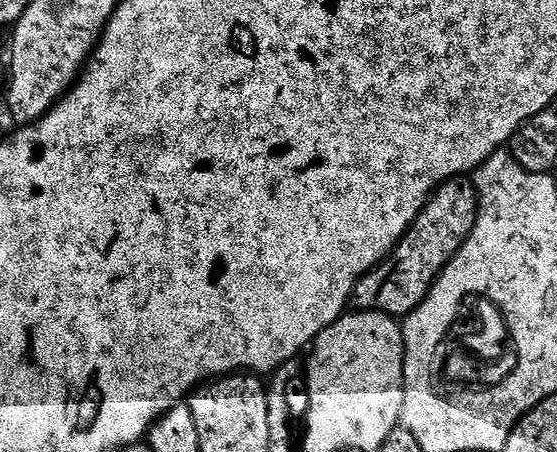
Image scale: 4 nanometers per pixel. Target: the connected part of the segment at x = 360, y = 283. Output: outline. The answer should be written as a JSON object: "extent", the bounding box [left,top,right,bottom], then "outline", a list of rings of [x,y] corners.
{"extent":[349,176,477,319],"outline":[[[468,176],[452,177],[437,186],[429,202],[421,208],[421,213],[413,221],[413,226],[405,232],[404,237],[394,247],[392,253],[377,268],[365,273],[357,280],[353,294],[349,296],[349,305],[362,313],[385,313],[389,317],[404,319],[414,313],[427,299],[437,276],[447,267],[449,260],[460,251],[463,243],[471,235],[477,218],[477,192]]]}

